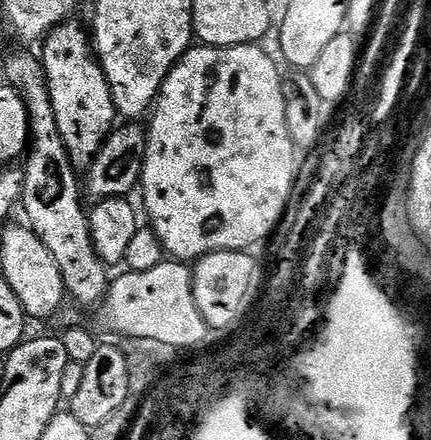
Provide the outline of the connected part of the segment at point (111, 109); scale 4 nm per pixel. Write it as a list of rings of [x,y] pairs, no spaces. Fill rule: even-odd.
[[[64,22],[47,33],[41,44],[41,63],[49,98],[53,102],[53,114],[57,118],[57,130],[61,130],[67,153],[71,155],[72,164],[86,166],[116,127],[117,113],[109,82],[93,51],[88,33],[86,36],[77,25],[71,23],[75,22]]]

